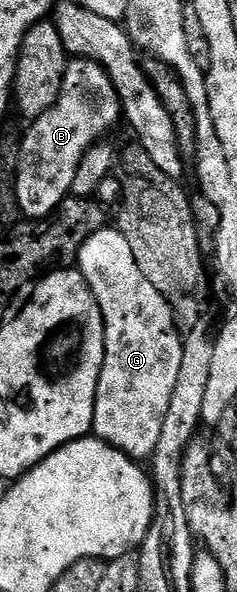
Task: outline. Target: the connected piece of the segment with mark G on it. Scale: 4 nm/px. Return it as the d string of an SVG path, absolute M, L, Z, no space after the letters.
M104 229L93 233L93 237L89 237L89 241L85 241L79 251L77 270L91 286L99 308L103 310L103 322L107 324L107 352L101 377L97 381L93 413L94 438L105 440L136 461L146 460L157 449L157 440L161 438L161 424L165 422L165 413L169 413L169 399L173 397L177 377L181 374L185 339L179 333L175 311L171 302L157 289L157 285L153 285L153 281L149 281L149 277L141 273L133 257L133 249L129 249L129 241L125 241L122 231L118 229Z

